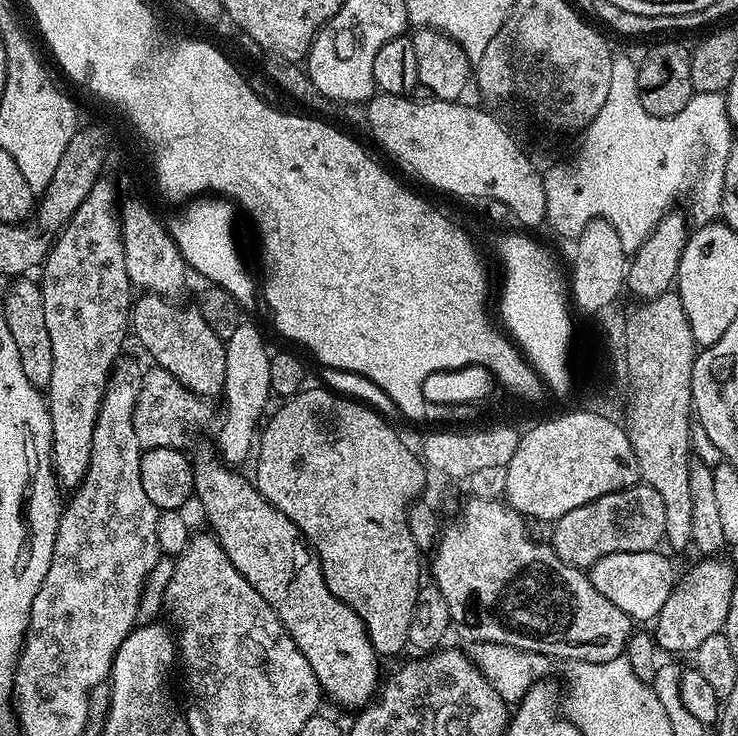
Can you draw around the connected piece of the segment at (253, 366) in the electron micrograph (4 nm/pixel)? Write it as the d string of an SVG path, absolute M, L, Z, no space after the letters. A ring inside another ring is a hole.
M241 322L238 330L230 334L226 342L228 361L226 362L226 382L222 393L224 400L224 425L220 428L220 448L218 455L229 466L240 466L244 459L251 457L258 440L261 427L262 406L268 396L273 395L270 386L270 348L264 345L264 336L248 322Z

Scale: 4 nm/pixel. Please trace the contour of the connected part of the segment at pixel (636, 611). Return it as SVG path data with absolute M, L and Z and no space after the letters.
M663 551L623 552L622 554L606 554L606 558L598 558L586 575L589 582L602 594L602 598L610 598L618 610L622 610L633 622L640 620L655 621L656 616L670 598L670 590L676 585L678 572L663 556Z

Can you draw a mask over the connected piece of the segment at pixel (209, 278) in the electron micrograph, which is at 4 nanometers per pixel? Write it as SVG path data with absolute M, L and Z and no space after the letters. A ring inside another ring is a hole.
M196 198L185 205L186 210L176 215L168 224L172 240L179 248L185 265L195 270L207 283L226 290L248 312L258 304L258 286L240 260L234 240L235 207L224 198ZM234 209L234 210L233 210Z

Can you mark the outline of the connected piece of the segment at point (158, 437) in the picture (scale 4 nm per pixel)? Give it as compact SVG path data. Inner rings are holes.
M155 366L143 369L144 377L138 392L137 405L134 406L133 424L135 437L138 438L141 449L179 448L187 449L188 439L199 428L208 424L212 416L212 408L205 397L194 394L174 374Z

